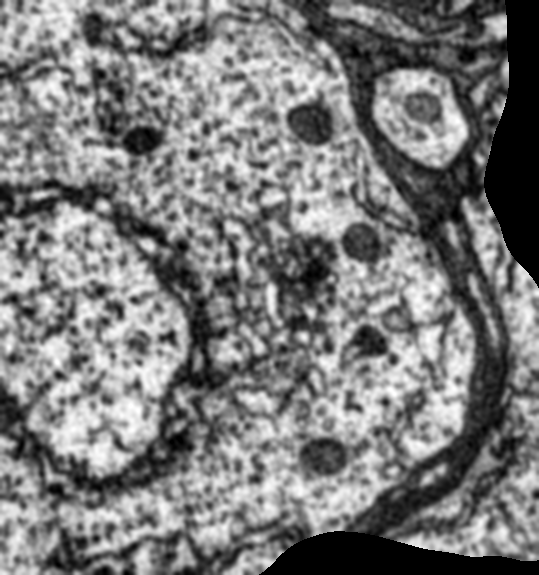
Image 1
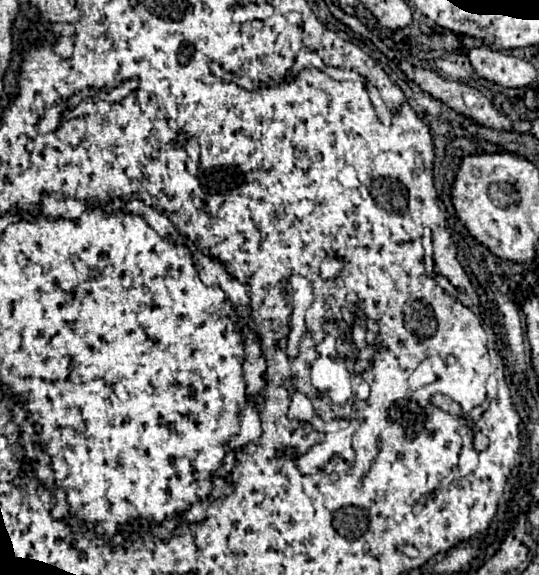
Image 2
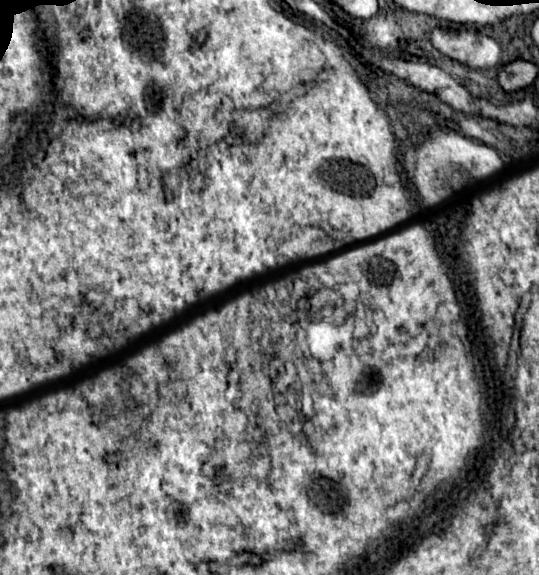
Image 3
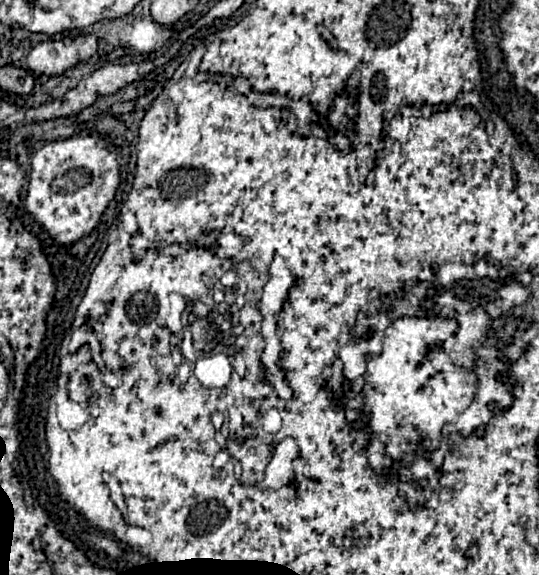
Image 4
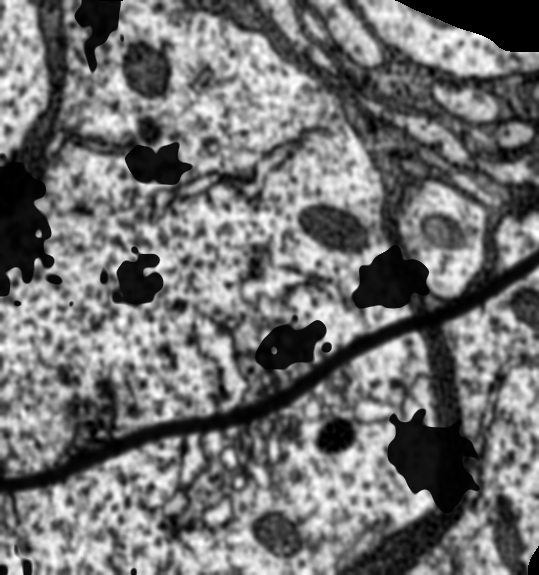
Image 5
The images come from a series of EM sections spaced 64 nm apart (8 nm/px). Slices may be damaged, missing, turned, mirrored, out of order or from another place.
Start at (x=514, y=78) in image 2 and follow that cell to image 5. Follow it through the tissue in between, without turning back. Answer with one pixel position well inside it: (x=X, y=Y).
(x=473, y=105)

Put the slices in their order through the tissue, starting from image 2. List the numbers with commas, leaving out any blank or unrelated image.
2, 1, 4, 3, 5

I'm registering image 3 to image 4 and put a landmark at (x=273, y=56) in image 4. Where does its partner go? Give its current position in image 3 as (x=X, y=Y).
(x=254, y=53)

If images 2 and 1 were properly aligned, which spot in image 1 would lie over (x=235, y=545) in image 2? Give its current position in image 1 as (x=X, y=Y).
(x=218, y=497)

